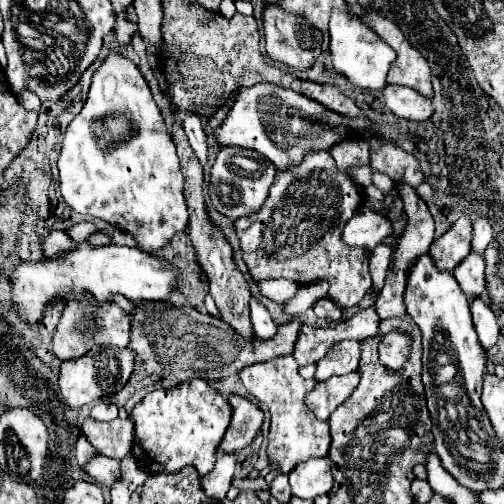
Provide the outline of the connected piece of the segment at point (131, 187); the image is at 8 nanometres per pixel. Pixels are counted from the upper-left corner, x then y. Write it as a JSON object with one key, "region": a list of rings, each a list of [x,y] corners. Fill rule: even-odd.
{"region":[[[110,51],[110,55],[94,73],[88,99],[64,133],[58,169],[60,193],[76,213],[104,219],[114,227],[134,235],[138,247],[144,251],[156,253],[176,233],[188,231],[190,217],[182,193],[184,177],[178,165],[176,145],[168,133],[160,107],[156,105],[146,79],[142,77],[140,69],[120,51]]]}

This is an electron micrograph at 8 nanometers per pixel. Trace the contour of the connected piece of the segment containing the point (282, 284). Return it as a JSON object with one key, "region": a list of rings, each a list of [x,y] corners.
{"region":[[[288,279],[258,281],[257,284],[264,296],[276,302],[290,301],[298,289],[298,285]]]}

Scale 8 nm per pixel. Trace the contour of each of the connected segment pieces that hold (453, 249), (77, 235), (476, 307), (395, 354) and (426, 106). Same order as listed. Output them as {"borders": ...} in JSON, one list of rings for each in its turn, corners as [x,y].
{"borders":[[[[462,215],[440,239],[434,239],[430,247],[430,255],[436,265],[444,271],[452,271],[468,253],[472,241],[472,221]]],[[[84,221],[84,223],[76,223],[74,227],[68,229],[68,235],[72,237],[72,241],[78,245],[82,241],[86,241],[90,235],[96,233],[96,225],[90,223],[90,221]]],[[[476,297],[470,303],[470,309],[472,309],[472,317],[474,317],[474,327],[476,327],[478,339],[480,339],[482,347],[490,349],[492,345],[496,345],[498,335],[500,335],[500,329],[496,325],[496,317],[494,317],[492,309],[480,297]]],[[[404,331],[386,333],[380,341],[380,361],[390,369],[400,369],[404,361],[408,361],[412,351],[412,337]]],[[[386,85],[384,101],[392,113],[396,113],[398,117],[404,117],[404,119],[412,119],[412,121],[430,119],[430,115],[434,113],[432,101],[408,87]]]]}

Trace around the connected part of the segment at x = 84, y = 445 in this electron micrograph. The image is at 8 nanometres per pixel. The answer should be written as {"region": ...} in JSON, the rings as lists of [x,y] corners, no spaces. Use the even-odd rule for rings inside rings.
{"region":[[[80,435],[78,437],[78,443],[76,443],[76,459],[78,459],[78,465],[84,467],[84,461],[88,461],[88,457],[98,457],[100,453],[92,447],[92,443],[86,439],[86,435]]]}

